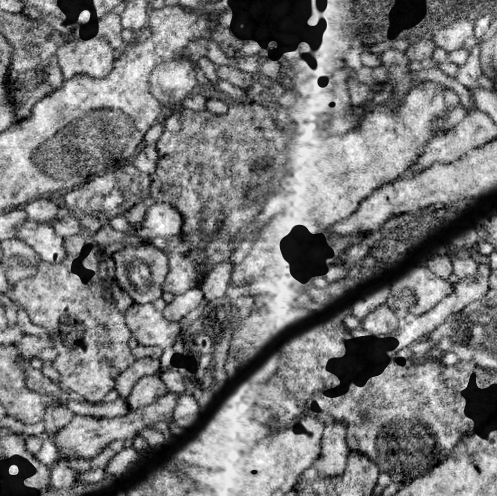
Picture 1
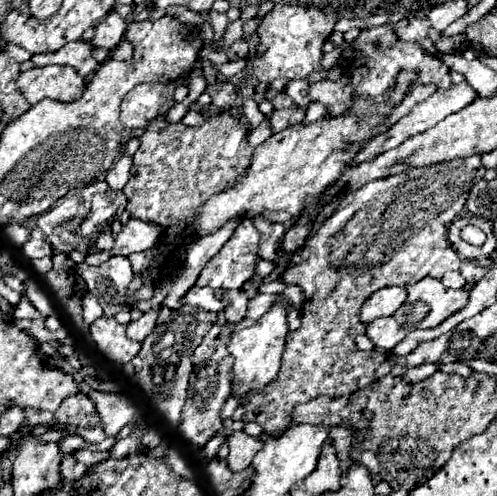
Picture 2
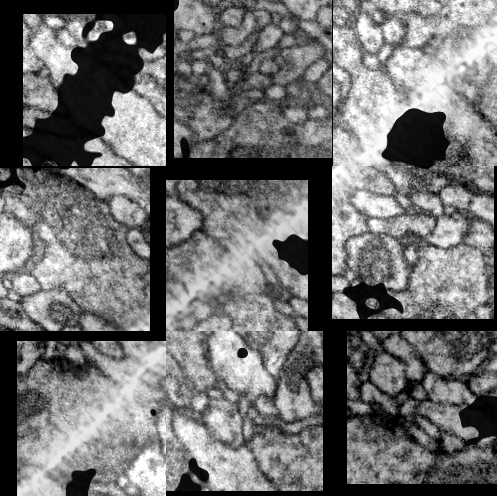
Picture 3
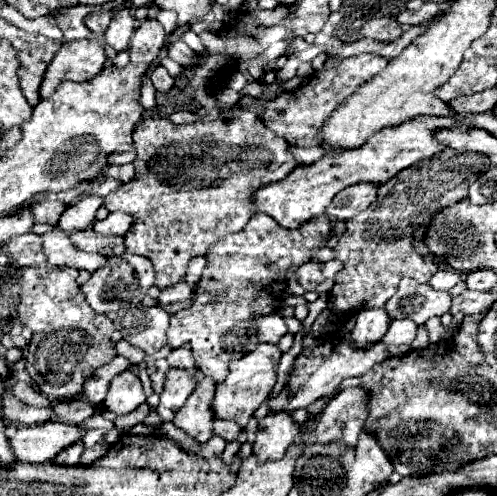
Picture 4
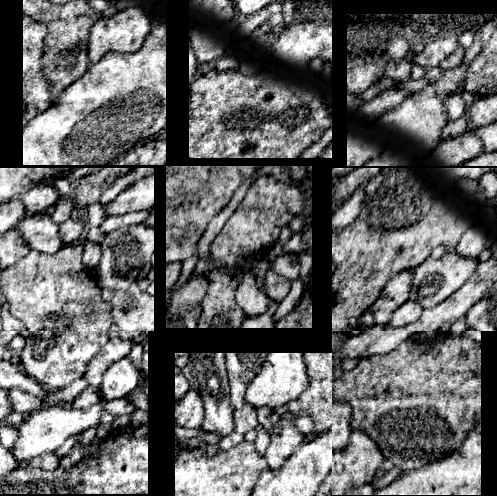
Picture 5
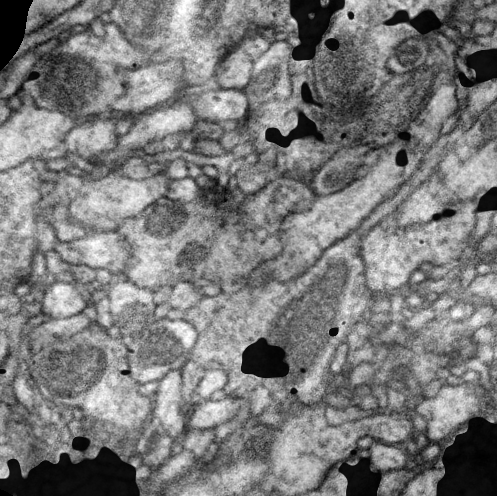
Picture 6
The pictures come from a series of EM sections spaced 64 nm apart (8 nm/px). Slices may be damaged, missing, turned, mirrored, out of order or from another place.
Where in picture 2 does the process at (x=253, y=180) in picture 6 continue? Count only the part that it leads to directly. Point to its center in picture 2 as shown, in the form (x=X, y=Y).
(x=257, y=308)

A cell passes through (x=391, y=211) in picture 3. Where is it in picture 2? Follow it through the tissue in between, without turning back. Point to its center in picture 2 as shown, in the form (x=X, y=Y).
(x=135, y=235)

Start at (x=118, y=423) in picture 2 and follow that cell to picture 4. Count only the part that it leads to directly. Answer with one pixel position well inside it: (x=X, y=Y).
(x=39, y=443)

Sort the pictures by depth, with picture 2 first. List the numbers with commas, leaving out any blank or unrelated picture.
2, 1, 5, 3, 4, 6

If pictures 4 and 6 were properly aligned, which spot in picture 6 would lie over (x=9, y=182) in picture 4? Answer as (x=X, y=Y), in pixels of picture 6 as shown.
(x=206, y=492)

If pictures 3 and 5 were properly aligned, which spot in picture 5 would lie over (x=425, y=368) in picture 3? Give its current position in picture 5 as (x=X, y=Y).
(x=78, y=377)

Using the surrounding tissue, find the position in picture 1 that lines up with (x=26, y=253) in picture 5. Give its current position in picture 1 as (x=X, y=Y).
(x=38, y=261)

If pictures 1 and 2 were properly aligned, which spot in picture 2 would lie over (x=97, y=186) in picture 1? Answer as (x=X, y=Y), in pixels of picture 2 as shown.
(x=67, y=208)

